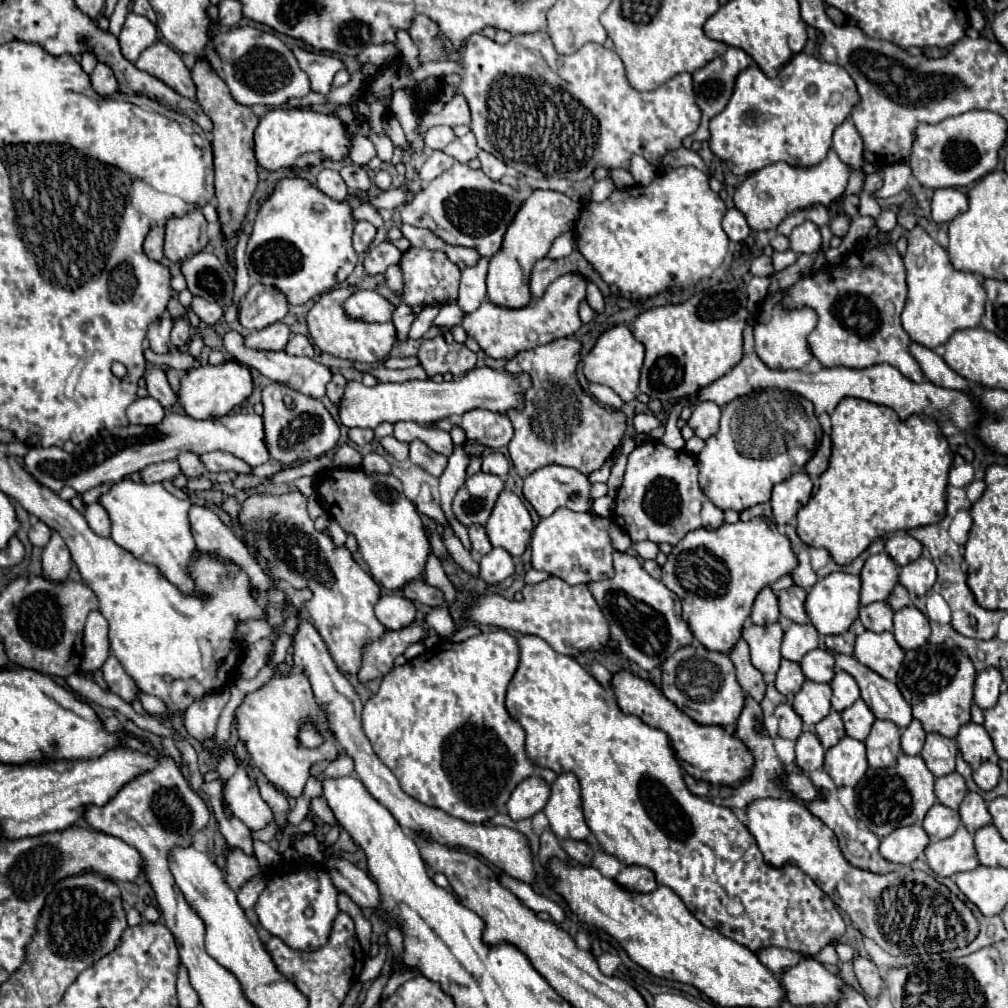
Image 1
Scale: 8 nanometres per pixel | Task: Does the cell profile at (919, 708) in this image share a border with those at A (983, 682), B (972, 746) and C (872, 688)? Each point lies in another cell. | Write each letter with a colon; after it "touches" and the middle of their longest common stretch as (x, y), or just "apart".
A: touches (972, 688)
B: touches (960, 728)
C: touches (904, 699)

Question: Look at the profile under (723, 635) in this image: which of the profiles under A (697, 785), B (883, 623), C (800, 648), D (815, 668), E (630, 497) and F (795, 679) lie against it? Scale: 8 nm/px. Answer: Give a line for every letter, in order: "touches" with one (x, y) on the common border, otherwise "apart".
A: apart
B: apart
C: apart
D: apart
E: touches (696, 529)
F: apart

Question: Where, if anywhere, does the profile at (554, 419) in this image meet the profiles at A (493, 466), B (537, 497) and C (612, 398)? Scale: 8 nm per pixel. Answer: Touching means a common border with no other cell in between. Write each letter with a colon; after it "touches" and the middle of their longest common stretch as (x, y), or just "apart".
A: touches (507, 457)
B: touches (557, 464)
C: touches (601, 403)

